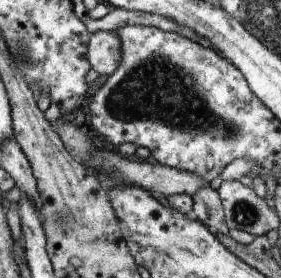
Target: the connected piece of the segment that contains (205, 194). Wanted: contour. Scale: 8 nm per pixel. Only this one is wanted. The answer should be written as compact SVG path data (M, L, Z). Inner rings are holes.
M211 185L200 188L193 196L193 215L198 218L203 224L206 224L209 229L217 228L219 232L227 234L229 228L224 220L224 210L221 197L218 190L213 189Z

